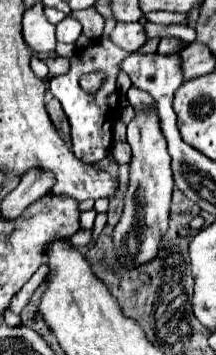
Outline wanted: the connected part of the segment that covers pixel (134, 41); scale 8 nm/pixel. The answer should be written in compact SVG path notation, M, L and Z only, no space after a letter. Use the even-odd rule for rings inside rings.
M117 22L117 26L111 32L111 40L127 50L127 52L137 52L139 48L143 48L143 44L147 42L143 24L125 24L125 22Z

